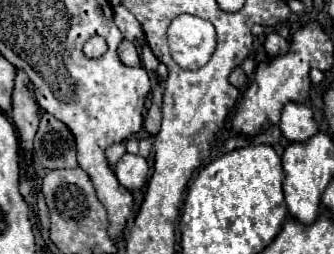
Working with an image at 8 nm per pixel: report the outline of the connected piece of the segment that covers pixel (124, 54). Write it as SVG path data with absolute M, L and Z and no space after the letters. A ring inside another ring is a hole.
M123 40L123 42L119 44L117 54L119 54L119 60L121 60L123 64L127 64L127 66L141 66L141 62L139 62L139 54L137 54L133 42Z

